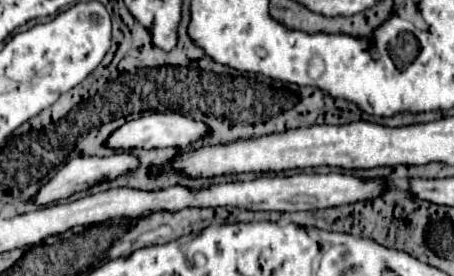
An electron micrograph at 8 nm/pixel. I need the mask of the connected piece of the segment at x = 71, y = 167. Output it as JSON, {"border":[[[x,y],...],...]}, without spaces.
{"border":[[[126,152],[108,158],[72,158],[64,168],[56,172],[54,178],[50,178],[38,188],[38,192],[32,196],[32,202],[38,206],[46,206],[56,200],[64,200],[76,192],[88,190],[98,182],[112,180],[128,170],[134,170],[136,166],[138,160]]]}

